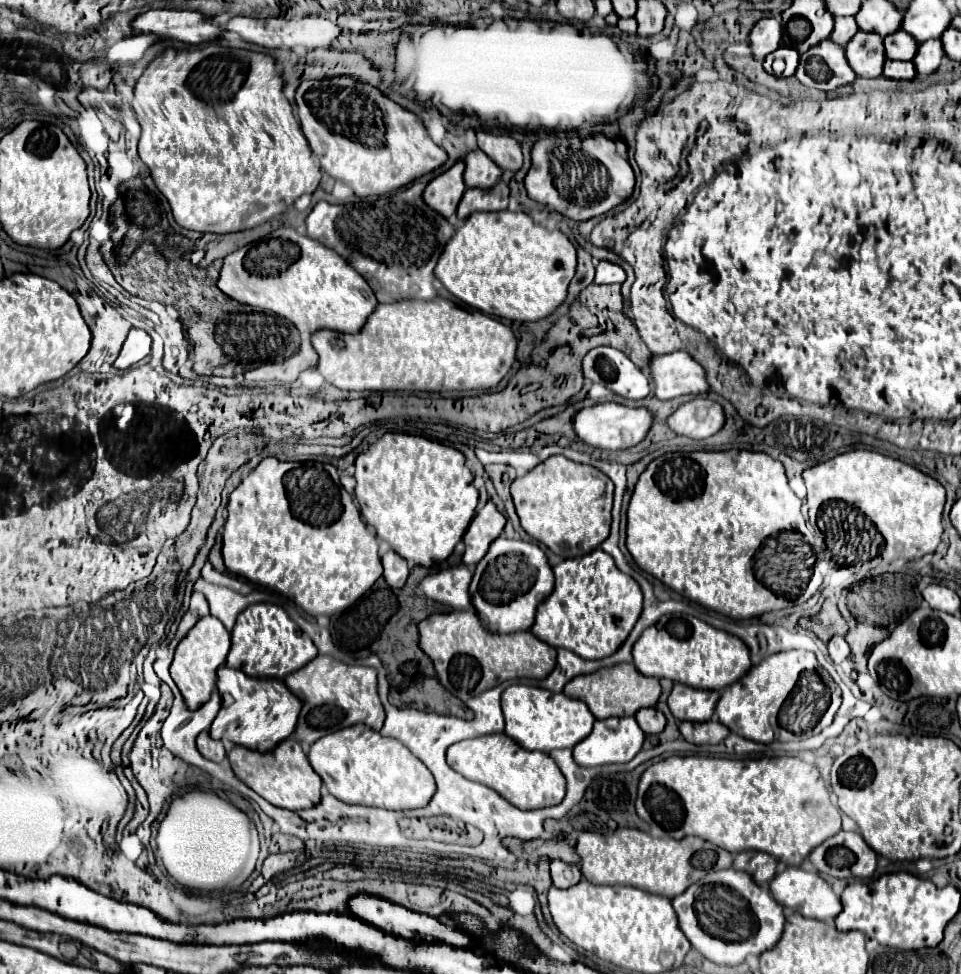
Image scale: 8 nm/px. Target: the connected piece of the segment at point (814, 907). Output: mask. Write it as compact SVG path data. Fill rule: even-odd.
M786 867L770 883L770 893L792 911L802 911L810 919L836 917L842 911L832 887L818 875L800 867Z

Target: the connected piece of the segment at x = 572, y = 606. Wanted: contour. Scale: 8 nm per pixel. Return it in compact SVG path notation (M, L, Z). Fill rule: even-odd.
M602 549L584 557L566 559L554 567L554 591L536 609L532 633L552 647L570 649L582 659L604 659L628 637L642 613L640 585L618 571L614 559Z

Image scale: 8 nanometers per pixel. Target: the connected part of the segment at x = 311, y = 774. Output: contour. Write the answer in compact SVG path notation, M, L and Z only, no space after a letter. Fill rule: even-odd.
M286 739L284 743L278 743L274 751L268 751L268 753L248 751L246 747L234 747L228 753L228 761L230 761L232 771L236 771L238 779L242 779L252 791L256 791L274 807L300 811L300 809L310 809L316 803L320 803L322 779L310 767L306 753L302 751L300 743L294 739Z

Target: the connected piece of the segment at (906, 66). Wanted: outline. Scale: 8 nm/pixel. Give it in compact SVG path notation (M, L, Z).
M886 59L882 75L888 77L888 79L912 79L916 75L916 71L914 71L914 65L910 61L890 61L890 59Z

